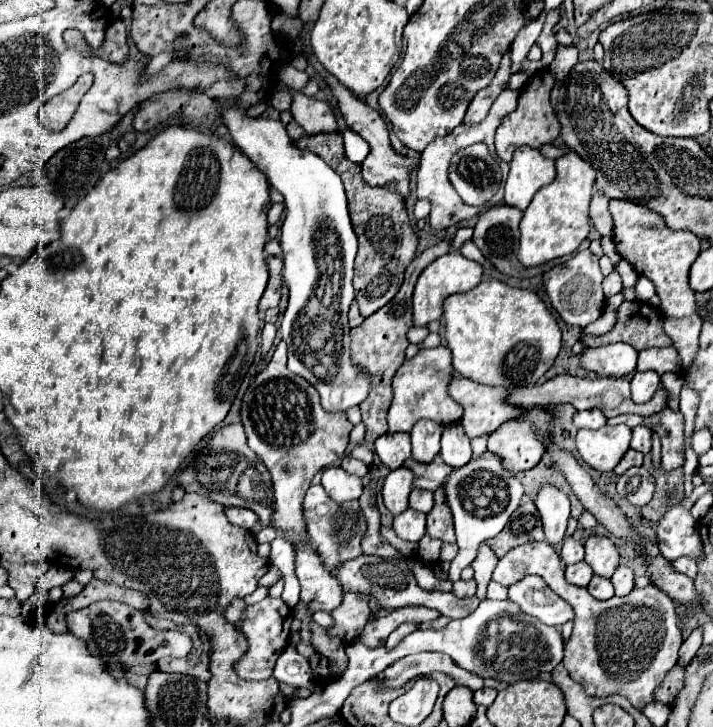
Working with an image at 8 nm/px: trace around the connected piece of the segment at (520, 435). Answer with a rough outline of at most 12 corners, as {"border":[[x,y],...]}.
{"border":[[530,409],[498,427],[488,451],[508,471],[528,471],[544,455],[552,415]]}

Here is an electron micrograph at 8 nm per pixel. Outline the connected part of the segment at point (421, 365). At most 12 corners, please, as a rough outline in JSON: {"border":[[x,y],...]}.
{"border":[[448,347],[420,349],[394,375],[392,433],[420,419],[454,425]]}

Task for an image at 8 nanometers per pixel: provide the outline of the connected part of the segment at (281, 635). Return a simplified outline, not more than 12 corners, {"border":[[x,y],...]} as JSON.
{"border":[[266,597],[246,605],[242,679],[272,677],[290,641],[292,609]]}

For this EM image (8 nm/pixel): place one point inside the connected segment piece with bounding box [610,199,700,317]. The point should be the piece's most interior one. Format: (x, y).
(664, 256)

